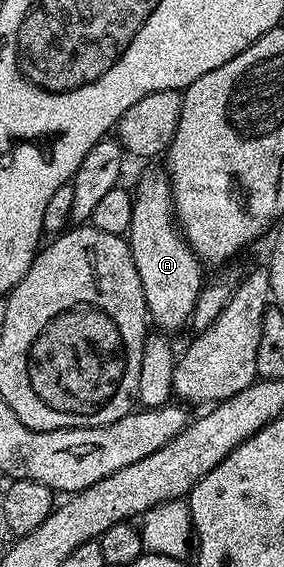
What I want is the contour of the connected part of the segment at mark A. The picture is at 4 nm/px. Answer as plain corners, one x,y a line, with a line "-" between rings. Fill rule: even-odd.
167,171
144,172
140,181
134,187
134,218
130,218
130,226
127,230
126,239
134,266
138,266
138,274
142,278
142,290
146,294
146,306
151,323
158,326
159,331
165,334
173,334
180,327
187,325
192,318
192,307
198,298
202,287
200,280
201,261
194,258
192,248
186,243
183,235
178,234
175,211
170,210
170,181

